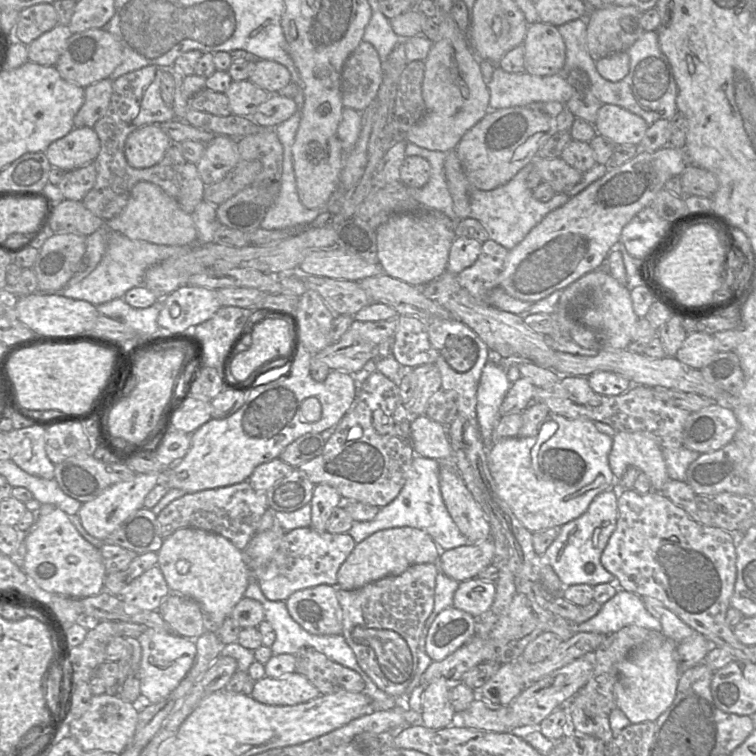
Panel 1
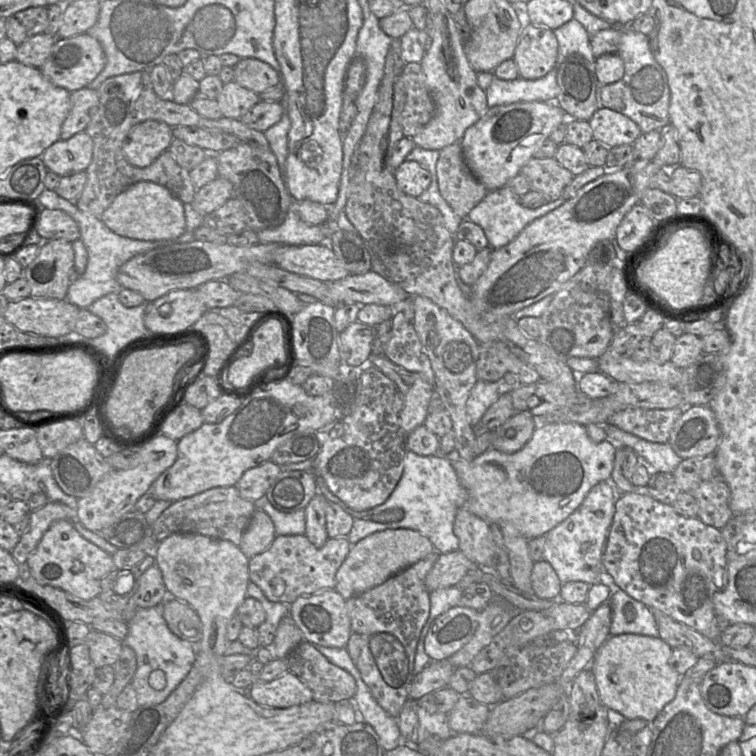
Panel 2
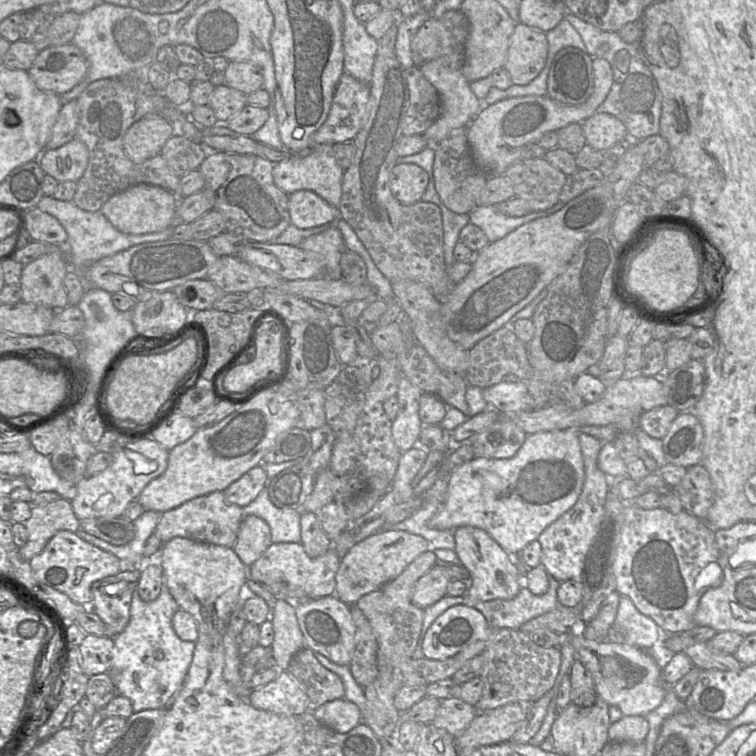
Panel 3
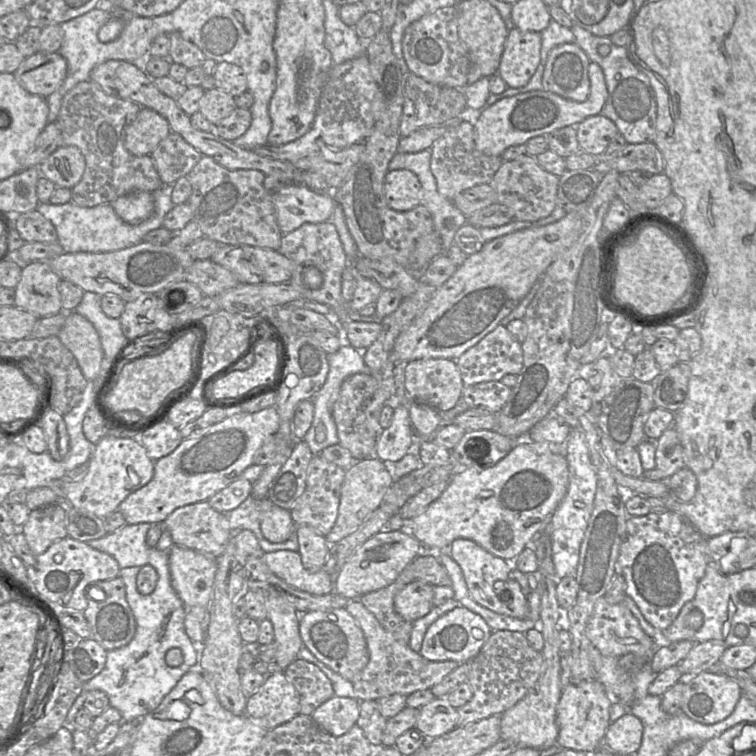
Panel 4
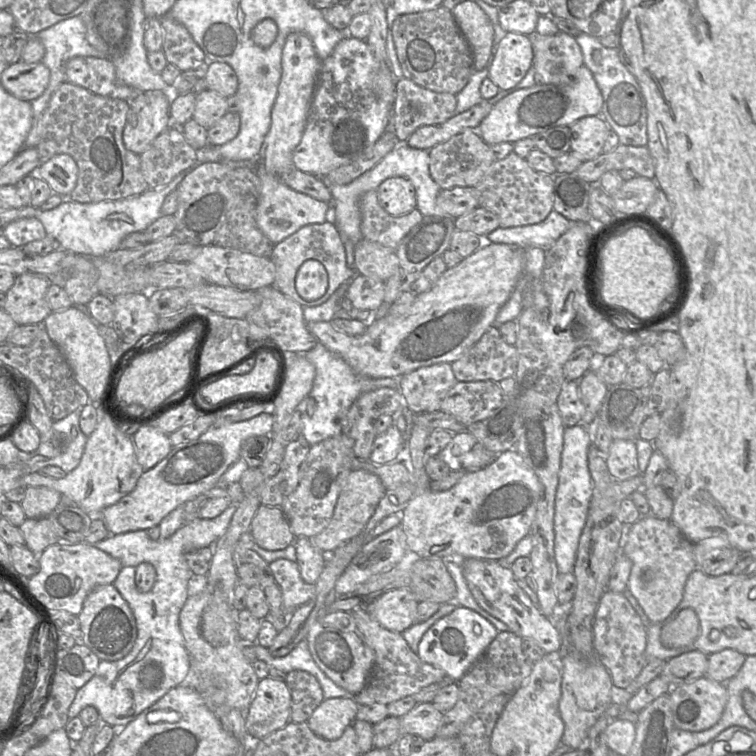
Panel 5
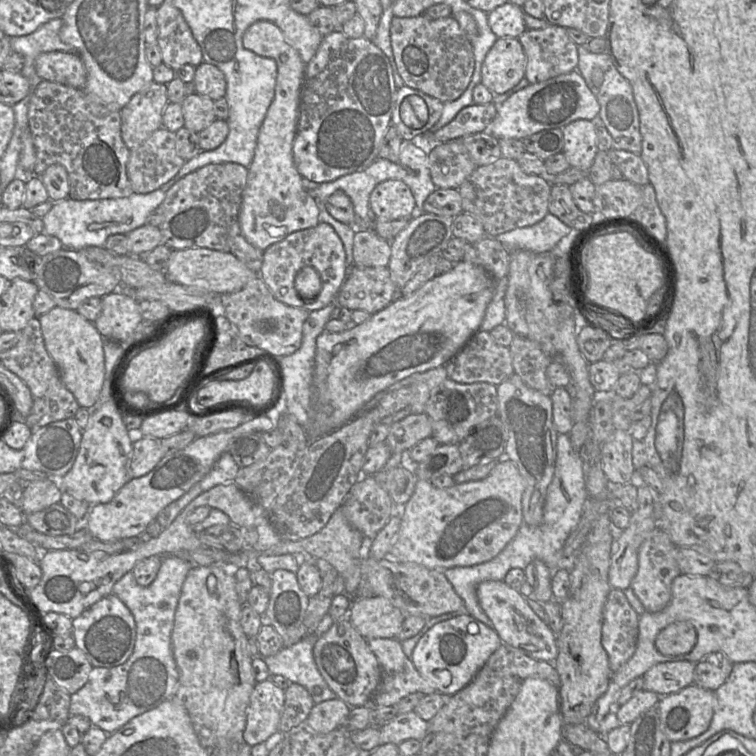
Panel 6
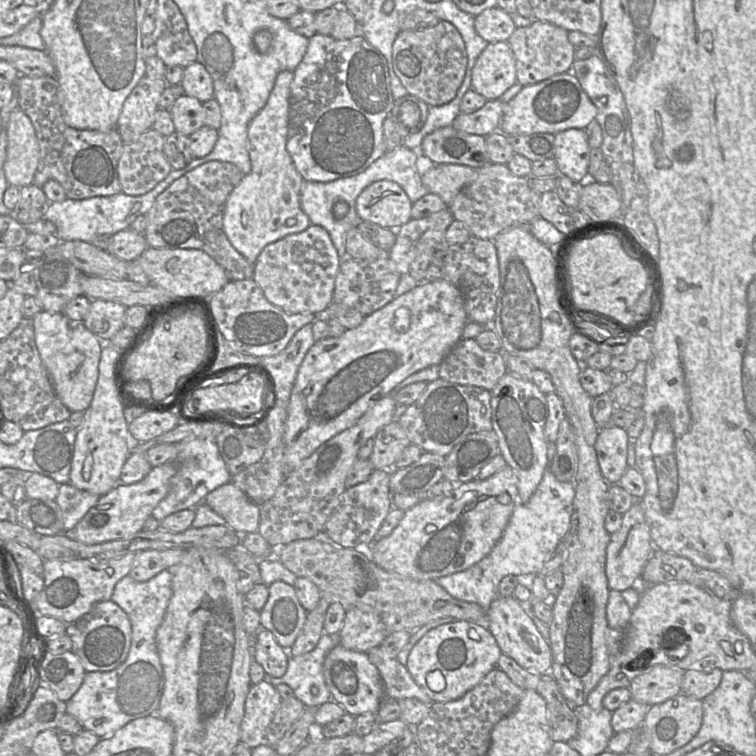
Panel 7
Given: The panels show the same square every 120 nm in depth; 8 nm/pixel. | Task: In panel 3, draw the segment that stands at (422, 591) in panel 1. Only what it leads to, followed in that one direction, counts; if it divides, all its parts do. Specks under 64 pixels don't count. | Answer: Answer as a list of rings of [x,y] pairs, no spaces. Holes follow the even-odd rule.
[[[426,551],[410,563],[397,578],[384,584],[379,589],[364,595],[355,604],[369,621],[378,644],[378,675],[372,683],[364,687],[366,706],[362,722],[369,726],[382,742],[389,742],[392,740],[394,733],[399,726],[399,716],[401,712],[395,707],[394,699],[397,692],[403,686],[402,665],[413,659],[412,655],[416,649],[423,624],[424,609],[421,609],[412,603],[413,590],[417,581],[437,563],[438,559],[436,554],[432,551]]]

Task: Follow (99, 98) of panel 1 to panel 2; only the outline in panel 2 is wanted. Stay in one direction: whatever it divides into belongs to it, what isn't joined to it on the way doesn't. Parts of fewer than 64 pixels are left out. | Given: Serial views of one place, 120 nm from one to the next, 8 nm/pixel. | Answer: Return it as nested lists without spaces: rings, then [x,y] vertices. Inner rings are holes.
[[[84,87],[70,95],[70,110],[60,132],[60,139],[66,140],[82,132],[91,119],[91,110],[97,106],[99,94],[97,89]]]

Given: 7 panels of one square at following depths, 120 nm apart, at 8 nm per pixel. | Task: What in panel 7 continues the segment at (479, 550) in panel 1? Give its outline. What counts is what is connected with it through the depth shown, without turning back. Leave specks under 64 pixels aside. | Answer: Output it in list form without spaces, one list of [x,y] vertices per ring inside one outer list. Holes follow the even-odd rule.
[[[352,607],[346,612],[343,626],[338,633],[338,642],[346,649],[367,653],[371,648],[380,646],[386,637],[385,626],[377,613]]]

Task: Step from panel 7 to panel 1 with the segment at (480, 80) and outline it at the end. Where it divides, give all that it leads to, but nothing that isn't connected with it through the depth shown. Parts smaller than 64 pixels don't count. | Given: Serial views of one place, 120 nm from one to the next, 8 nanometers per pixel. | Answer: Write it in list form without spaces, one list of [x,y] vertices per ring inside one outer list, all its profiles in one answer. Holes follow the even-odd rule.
[[[541,21],[529,25],[522,45],[527,73],[550,76],[564,67],[566,46],[555,25]]]

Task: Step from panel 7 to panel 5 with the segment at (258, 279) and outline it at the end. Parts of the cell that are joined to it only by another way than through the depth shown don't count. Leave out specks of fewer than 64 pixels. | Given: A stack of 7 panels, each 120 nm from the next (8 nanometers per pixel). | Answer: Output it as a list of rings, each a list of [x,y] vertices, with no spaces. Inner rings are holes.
[[[332,221],[322,224],[309,224],[301,227],[294,234],[274,245],[270,259],[275,265],[276,274],[273,286],[285,296],[303,307],[315,307],[326,302],[330,296],[346,281],[350,281],[354,272],[347,267],[346,251],[340,232]],[[307,260],[318,260],[328,274],[328,287],[325,294],[317,300],[305,300],[296,291],[295,277],[299,267]]]

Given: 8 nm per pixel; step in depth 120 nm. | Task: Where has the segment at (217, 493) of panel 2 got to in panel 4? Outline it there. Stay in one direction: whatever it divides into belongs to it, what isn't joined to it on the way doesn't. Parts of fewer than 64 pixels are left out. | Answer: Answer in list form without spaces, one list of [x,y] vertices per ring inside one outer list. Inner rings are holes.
[[[208,501],[189,504],[175,509],[161,525],[170,532],[175,545],[183,546],[212,557],[218,557],[224,552],[232,536],[225,513],[220,513],[213,509]]]

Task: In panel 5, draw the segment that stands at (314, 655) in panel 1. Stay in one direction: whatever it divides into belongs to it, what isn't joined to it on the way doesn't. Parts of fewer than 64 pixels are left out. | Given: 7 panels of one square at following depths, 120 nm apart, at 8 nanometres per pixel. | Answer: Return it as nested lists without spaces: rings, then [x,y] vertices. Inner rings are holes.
[[[293,670],[286,674],[285,679],[291,692],[290,721],[307,722],[313,711],[325,699],[319,681],[303,670]]]

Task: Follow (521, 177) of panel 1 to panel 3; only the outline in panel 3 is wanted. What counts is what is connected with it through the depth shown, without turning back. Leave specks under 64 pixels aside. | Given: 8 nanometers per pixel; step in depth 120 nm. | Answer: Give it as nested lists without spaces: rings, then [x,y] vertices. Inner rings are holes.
[[[558,201],[547,210],[530,212],[520,217],[507,216],[497,210],[497,206],[477,206],[468,215],[469,221],[482,229],[490,242],[496,242],[525,223],[559,211],[565,204]]]

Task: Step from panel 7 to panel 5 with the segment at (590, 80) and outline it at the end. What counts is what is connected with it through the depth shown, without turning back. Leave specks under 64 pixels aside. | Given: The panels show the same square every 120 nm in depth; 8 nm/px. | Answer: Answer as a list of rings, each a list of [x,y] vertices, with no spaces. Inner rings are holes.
[[[583,32],[576,37],[576,41],[583,53],[584,65],[592,72],[603,96],[600,116],[617,133],[620,144],[646,146],[648,143],[646,101],[637,79],[621,62],[617,48],[605,48],[599,39]],[[595,51],[598,51],[602,58],[596,58]]]

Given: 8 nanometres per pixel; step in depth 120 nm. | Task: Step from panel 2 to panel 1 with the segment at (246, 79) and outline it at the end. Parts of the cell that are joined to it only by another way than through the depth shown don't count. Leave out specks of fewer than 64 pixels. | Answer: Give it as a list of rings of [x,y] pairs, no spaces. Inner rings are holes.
[[[257,59],[248,80],[270,94],[276,94],[291,83],[291,74],[285,66],[278,62]]]

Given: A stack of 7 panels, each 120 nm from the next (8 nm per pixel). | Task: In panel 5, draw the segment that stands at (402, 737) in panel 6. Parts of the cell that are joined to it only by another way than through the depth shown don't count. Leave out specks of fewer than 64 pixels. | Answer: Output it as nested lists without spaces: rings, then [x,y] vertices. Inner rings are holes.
[[[433,703],[417,704],[400,718],[401,736],[415,734],[426,741],[436,737],[444,713],[435,708]]]

